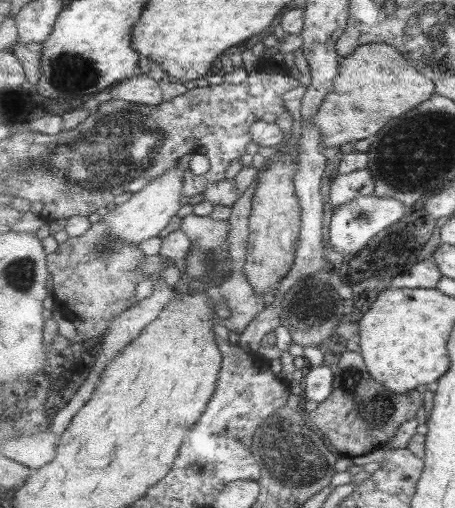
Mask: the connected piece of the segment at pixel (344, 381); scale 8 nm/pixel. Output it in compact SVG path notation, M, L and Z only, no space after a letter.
M362 351L344 352L335 370L336 382L332 396L307 414L310 422L340 456L360 457L383 449L396 438L402 425L416 419L418 411L426 405L425 396L420 391L395 393L378 383L370 373Z

